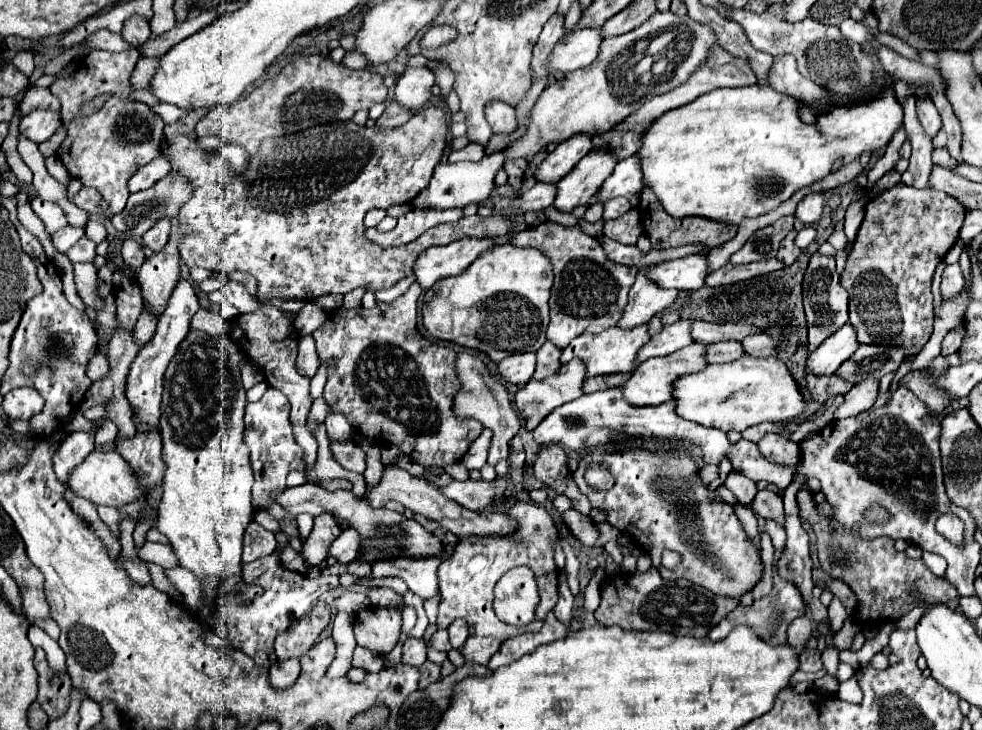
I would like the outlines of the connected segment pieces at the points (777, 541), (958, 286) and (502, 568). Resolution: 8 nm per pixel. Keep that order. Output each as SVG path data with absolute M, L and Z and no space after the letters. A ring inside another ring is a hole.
M764 519L764 521L766 521L766 523L764 523L764 531L772 537L772 545L776 547L776 555L774 555L774 563L776 563L776 559L778 559L778 551L784 547L786 533L784 533L782 525L776 525L776 521L768 521L768 519Z
M954 263L954 265L948 265L942 273L942 283L940 283L940 293L942 293L942 299L944 301L950 301L954 299L956 295L960 295L960 291L964 289L964 277L962 277L962 271L960 271L960 265Z
M510 501L506 513L516 521L516 533L512 537L464 537L456 545L454 553L440 563L438 567L438 583L440 583L440 601L436 625L447 629L456 617L464 619L470 625L470 637L462 645L460 653L466 663L488 665L490 657L498 651L500 643L516 637L520 633L538 631L544 623L544 617L554 609L558 601L558 567L554 563L554 547L558 543L558 531L548 515L548 511L536 503L526 501ZM528 565L534 571L538 589L540 589L540 605L536 609L536 619L526 627L510 627L502 623L492 609L494 601L494 585L498 579L512 567Z

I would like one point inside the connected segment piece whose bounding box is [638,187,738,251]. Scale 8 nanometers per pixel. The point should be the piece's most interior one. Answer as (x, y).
(665, 231)

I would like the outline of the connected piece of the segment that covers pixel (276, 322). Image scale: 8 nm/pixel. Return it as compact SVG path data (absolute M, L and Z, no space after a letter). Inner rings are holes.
M262 305L258 311L254 313L246 313L246 315L238 315L232 323L232 339L240 341L241 348L246 351L264 371L266 371L266 381L280 389L292 405L290 411L290 421L294 427L294 437L296 443L304 449L304 463L306 469L312 471L316 465L316 455L318 455L318 443L314 439L314 435L308 429L308 413L310 413L310 405L312 405L312 397L310 397L310 379L302 377L296 369L296 345L298 345L298 335L290 323L292 313L280 311L272 305Z

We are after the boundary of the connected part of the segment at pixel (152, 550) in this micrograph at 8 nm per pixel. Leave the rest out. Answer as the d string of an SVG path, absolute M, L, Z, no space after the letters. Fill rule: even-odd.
M146 541L144 547L138 551L138 557L140 559L146 559L146 561L152 561L152 563L158 563L160 567L176 567L178 561L172 553L172 547L170 545L162 545L162 543L150 543Z

